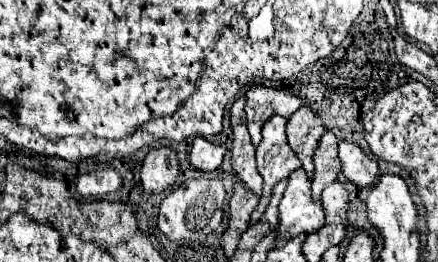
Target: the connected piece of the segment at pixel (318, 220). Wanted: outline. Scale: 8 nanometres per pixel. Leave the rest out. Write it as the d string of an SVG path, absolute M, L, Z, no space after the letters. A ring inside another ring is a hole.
M299 168L289 176L287 190L279 204L279 234L277 244L287 244L293 236L301 232L315 232L325 224L325 210L319 200L311 196L311 180L305 176L305 170Z

